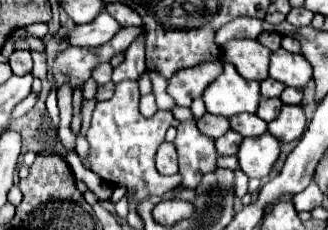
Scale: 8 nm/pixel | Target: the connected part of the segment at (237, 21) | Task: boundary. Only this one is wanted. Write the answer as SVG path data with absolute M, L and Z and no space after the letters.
M238 16L216 32L216 44L222 46L234 38L258 38L260 34L262 34L262 20L260 18Z

